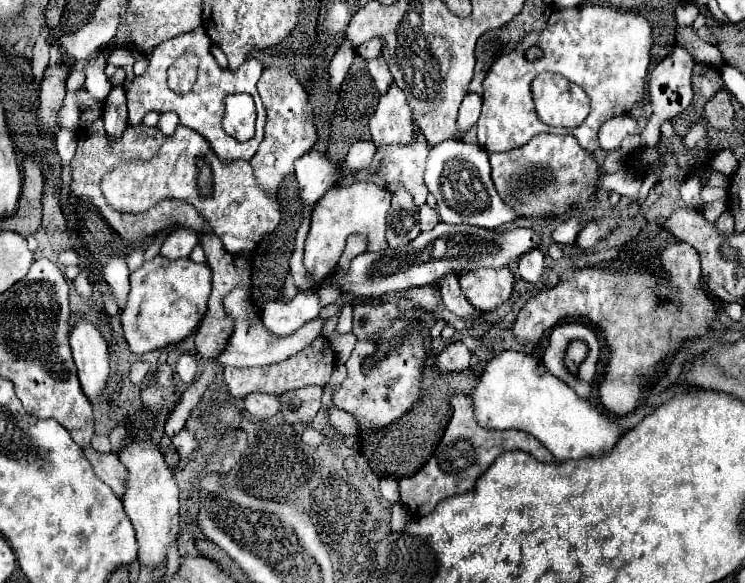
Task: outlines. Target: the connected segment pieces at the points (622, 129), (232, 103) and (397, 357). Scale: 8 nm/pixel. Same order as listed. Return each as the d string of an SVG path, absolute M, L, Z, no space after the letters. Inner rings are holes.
M621 114L627 118L611 118L599 130L599 144L603 150L617 150L625 136L639 132L639 122L631 114Z
M233 94L225 98L223 128L239 142L247 142L255 134L255 104L249 94Z
M411 332L405 340L373 368L365 368L365 360L373 356L371 342L357 342L351 358L347 360L347 378L341 388L335 390L333 402L337 408L353 414L361 430L383 428L391 422L397 422L419 398L419 384L425 360L425 344L419 332Z

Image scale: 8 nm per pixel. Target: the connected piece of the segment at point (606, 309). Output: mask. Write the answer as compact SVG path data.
M685 242L669 244L661 252L661 264L669 274L669 284L659 284L651 274L641 270L569 270L561 284L537 294L519 310L513 334L523 342L537 342L541 334L553 328L563 316L587 316L603 330L603 336L611 348L607 374L597 386L599 400L609 412L625 416L637 406L637 400L641 398L643 388L657 364L665 358L673 360L675 352L687 340L707 336L707 322L717 314L715 302L701 288L701 262L693 246Z

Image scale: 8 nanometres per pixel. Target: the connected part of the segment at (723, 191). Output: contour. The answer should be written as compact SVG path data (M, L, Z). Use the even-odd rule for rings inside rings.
M703 186L701 196L703 196L705 204L711 204L713 200L723 200L723 202L729 200L729 192L727 192L727 188L711 188L711 186Z

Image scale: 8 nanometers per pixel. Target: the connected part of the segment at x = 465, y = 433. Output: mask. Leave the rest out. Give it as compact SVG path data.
M469 396L451 398L451 422L435 448L429 462L413 476L399 480L401 504L415 516L425 516L435 510L435 506L455 494L465 494L475 486L475 480L493 464L493 460L507 450L523 450L535 456L539 462L551 462L551 452L533 436L523 430L487 430L475 418L475 408Z

